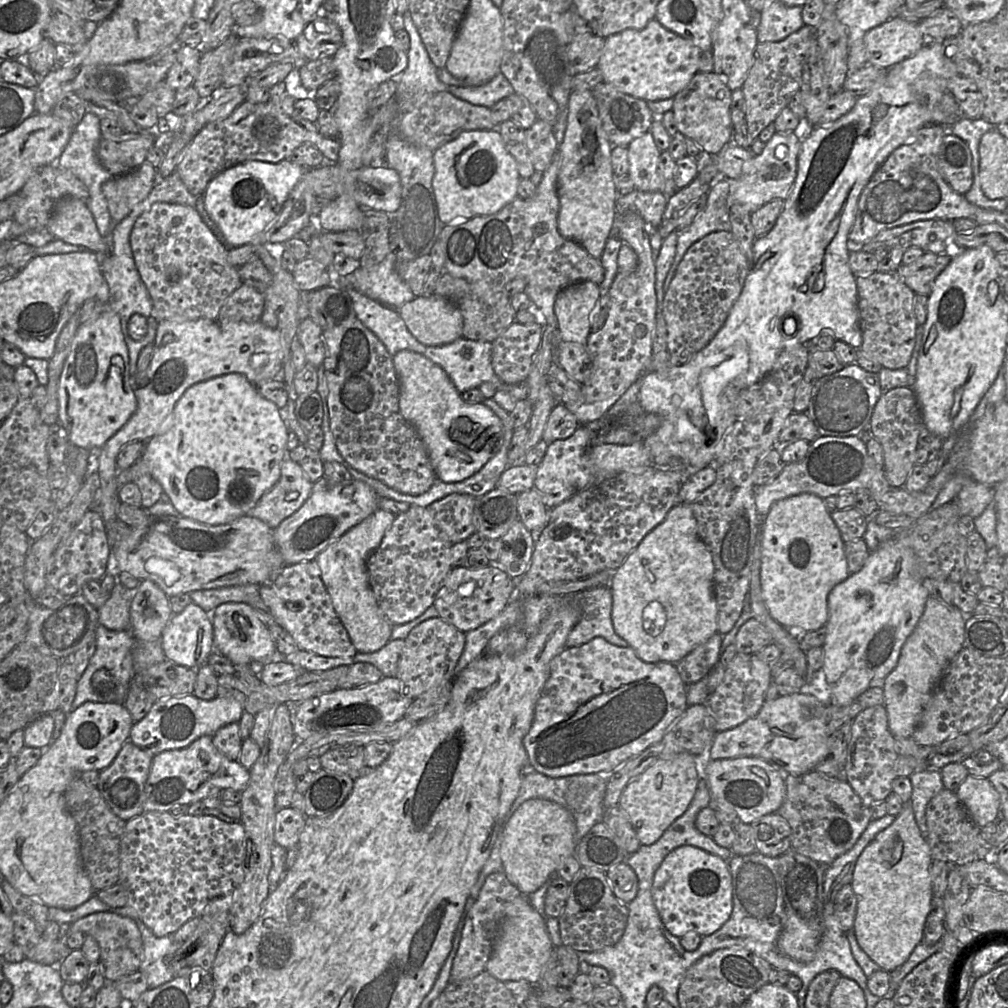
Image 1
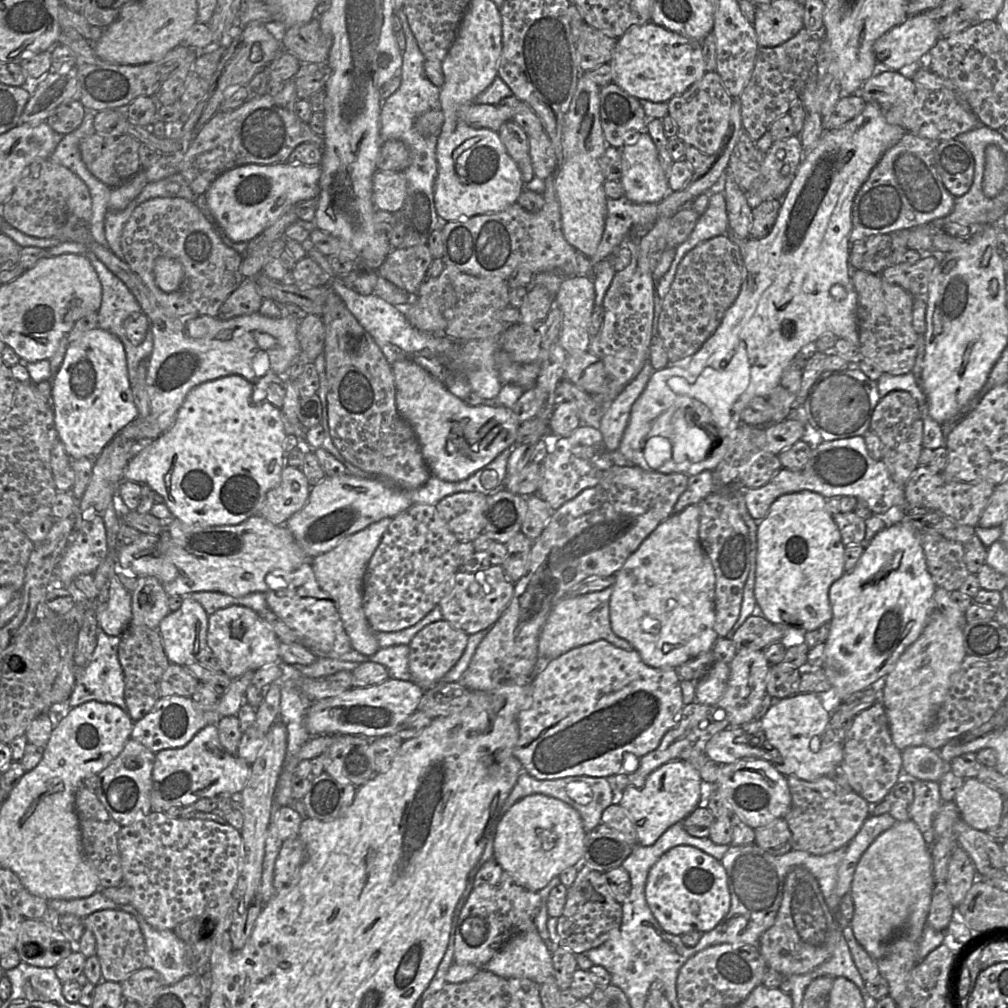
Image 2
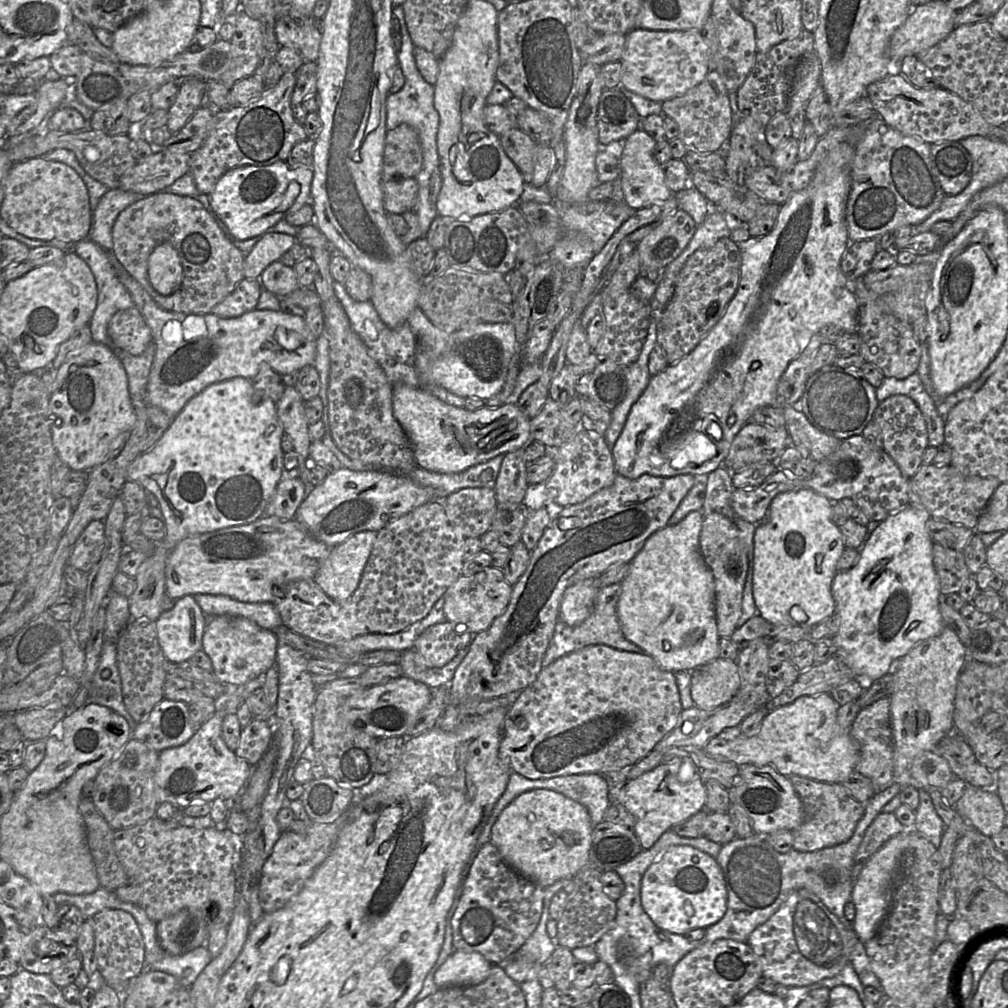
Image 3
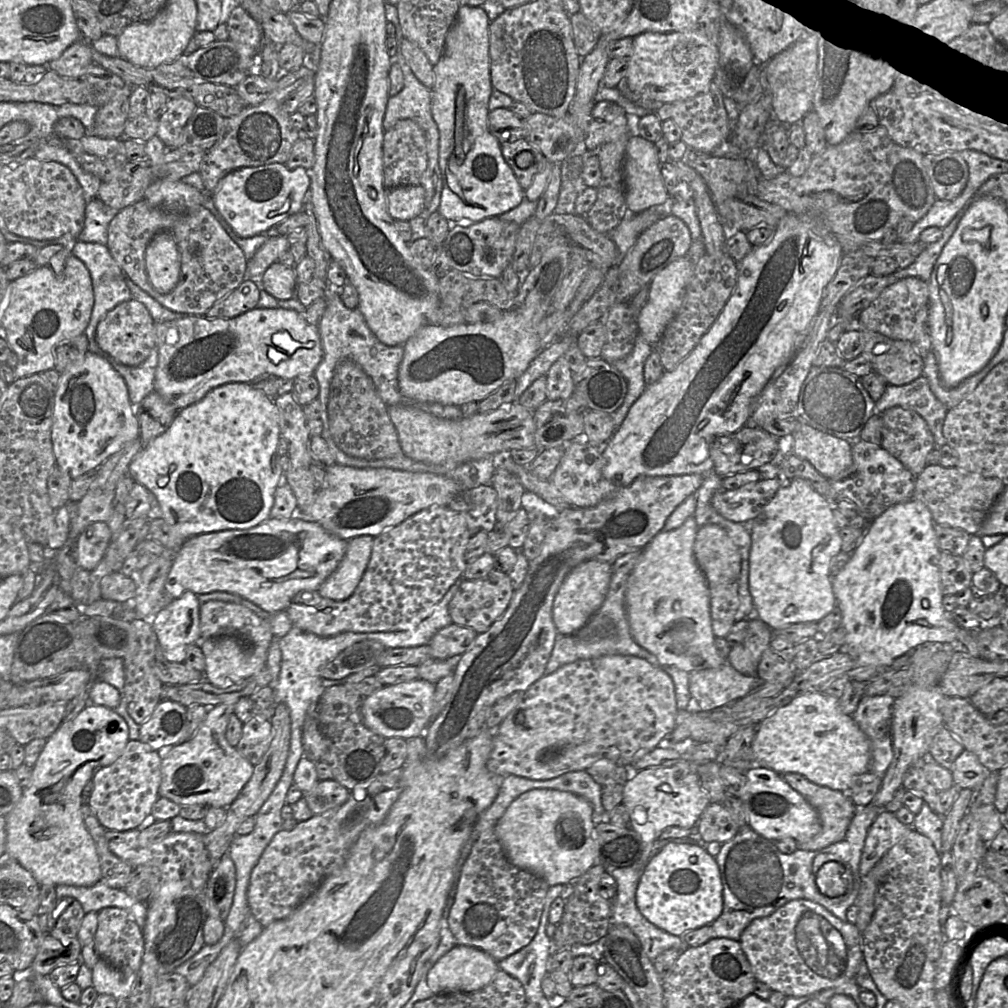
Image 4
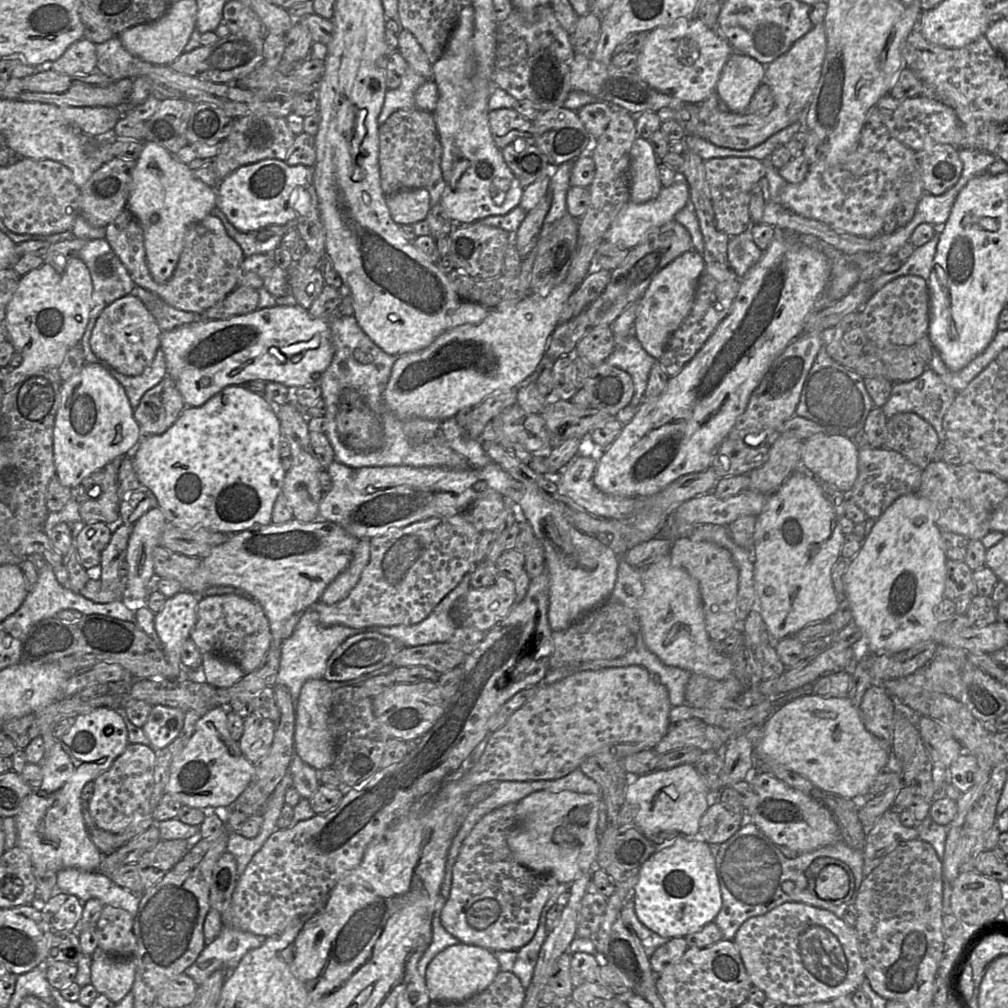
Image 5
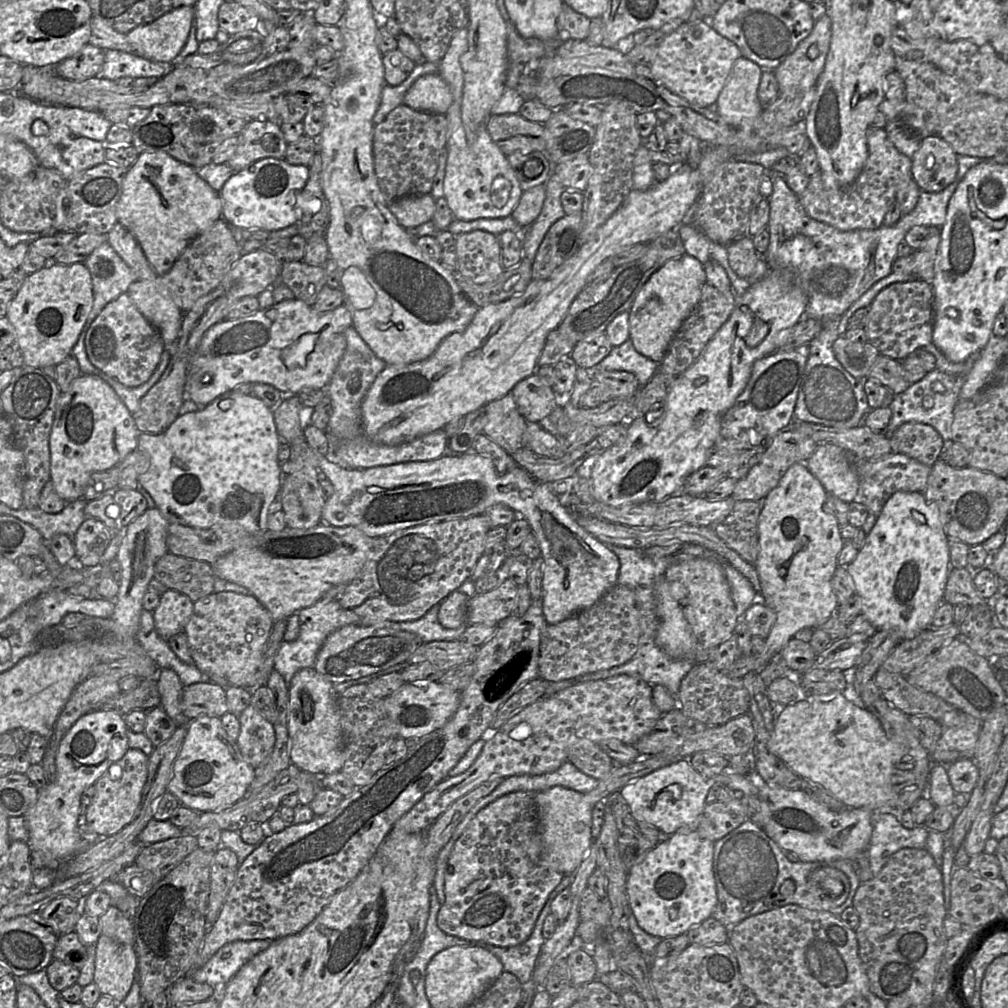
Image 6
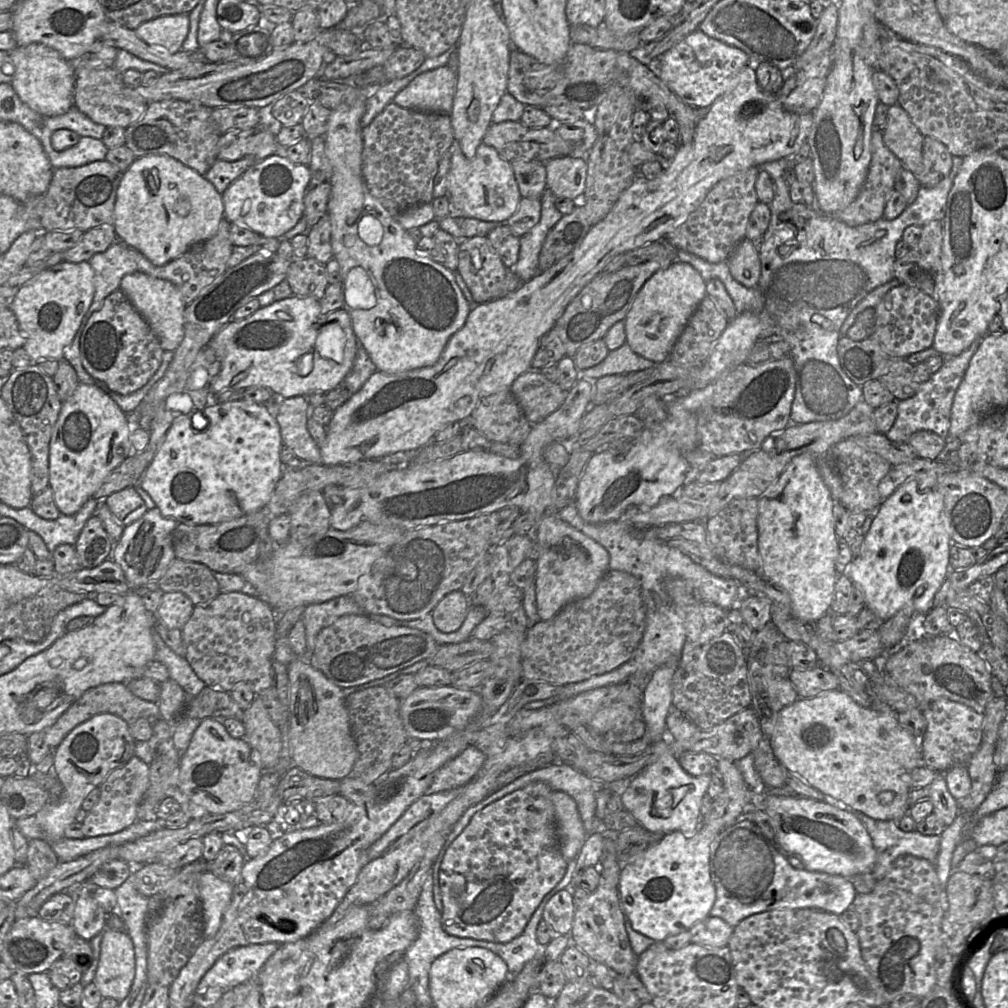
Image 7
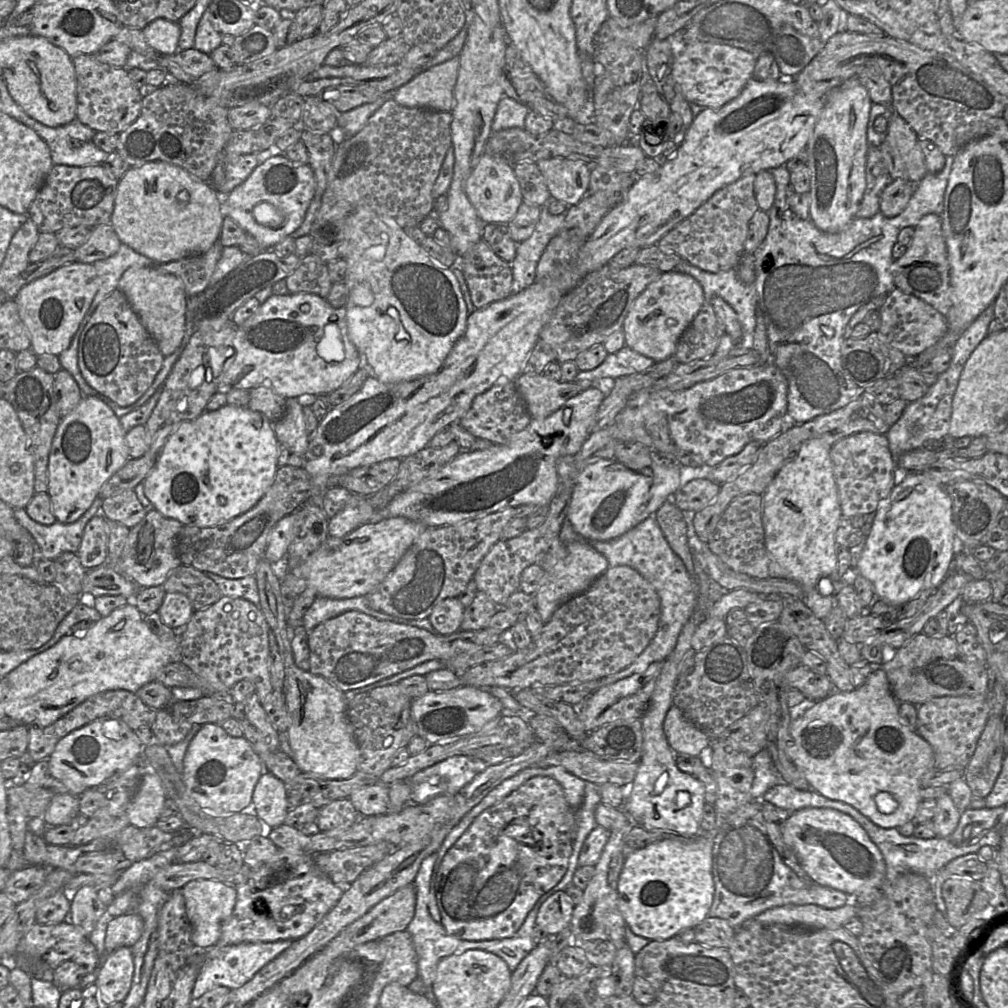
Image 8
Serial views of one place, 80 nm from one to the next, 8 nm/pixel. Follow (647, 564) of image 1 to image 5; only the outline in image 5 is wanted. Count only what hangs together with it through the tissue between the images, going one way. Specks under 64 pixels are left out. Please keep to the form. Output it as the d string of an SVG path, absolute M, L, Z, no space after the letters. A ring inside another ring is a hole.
M670 556L641 568L644 592L637 603L637 614L643 640L647 648L670 666L688 670L692 674L703 675L722 680L733 675L733 664L730 656L718 654L712 647L708 635L703 611L699 584L687 571L675 567Z

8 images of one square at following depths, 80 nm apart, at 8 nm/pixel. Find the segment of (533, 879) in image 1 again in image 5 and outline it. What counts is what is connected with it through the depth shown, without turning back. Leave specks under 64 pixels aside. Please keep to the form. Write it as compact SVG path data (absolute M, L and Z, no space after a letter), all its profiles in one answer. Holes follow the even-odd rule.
M535 791L516 803L517 825L508 835L508 846L514 859L540 874L549 874L559 883L571 884L581 874L593 872L598 853L598 810L601 796L573 791Z

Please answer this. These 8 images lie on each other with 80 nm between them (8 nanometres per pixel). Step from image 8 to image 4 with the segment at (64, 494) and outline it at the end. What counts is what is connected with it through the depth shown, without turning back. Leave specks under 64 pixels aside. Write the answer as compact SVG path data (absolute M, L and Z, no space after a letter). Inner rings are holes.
M88 351L60 374L51 437L56 465L72 479L97 470L110 456L139 436L139 421L129 400L126 382L106 359Z

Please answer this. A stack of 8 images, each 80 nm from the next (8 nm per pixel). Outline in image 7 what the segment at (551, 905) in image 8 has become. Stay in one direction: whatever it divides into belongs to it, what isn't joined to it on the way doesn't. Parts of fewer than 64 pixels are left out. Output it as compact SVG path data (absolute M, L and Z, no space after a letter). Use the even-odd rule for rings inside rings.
M568 886L550 898L543 910L542 920L552 927L556 935L569 935L575 911L571 887Z

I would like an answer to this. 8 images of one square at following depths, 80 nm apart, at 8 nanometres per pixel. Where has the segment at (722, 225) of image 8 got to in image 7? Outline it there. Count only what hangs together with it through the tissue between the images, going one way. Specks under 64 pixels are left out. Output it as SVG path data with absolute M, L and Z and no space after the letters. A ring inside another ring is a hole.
M752 166L718 181L699 207L665 239L677 250L694 254L710 263L727 261L736 245L746 237L749 217L759 202L755 189L759 171L759 167Z

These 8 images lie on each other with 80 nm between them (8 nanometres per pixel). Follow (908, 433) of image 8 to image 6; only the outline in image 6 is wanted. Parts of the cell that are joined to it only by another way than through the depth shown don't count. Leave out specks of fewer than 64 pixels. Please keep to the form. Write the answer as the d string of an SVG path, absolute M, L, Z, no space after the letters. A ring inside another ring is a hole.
M935 369L927 372L920 381L911 384L904 392L895 394L893 401L888 406L892 412L888 433L893 433L903 423L919 422L935 428L945 442L952 440L953 411L959 401L965 378L966 375L947 374Z

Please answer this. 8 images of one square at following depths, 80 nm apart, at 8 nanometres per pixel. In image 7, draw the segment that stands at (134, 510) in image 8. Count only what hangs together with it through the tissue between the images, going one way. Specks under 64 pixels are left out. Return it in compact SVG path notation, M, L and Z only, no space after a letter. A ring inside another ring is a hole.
M133 486L112 493L104 502L125 526L140 519L148 510L145 501Z

